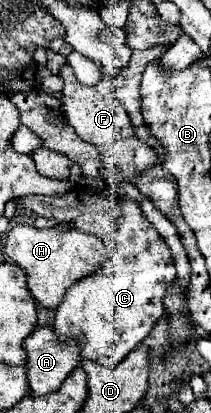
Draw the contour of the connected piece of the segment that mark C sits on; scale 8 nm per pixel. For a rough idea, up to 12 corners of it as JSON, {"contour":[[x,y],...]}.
{"contour":[[72,188],[16,198],[100,238],[68,288],[60,340],[116,368],[164,314],[170,248],[134,200]]}

